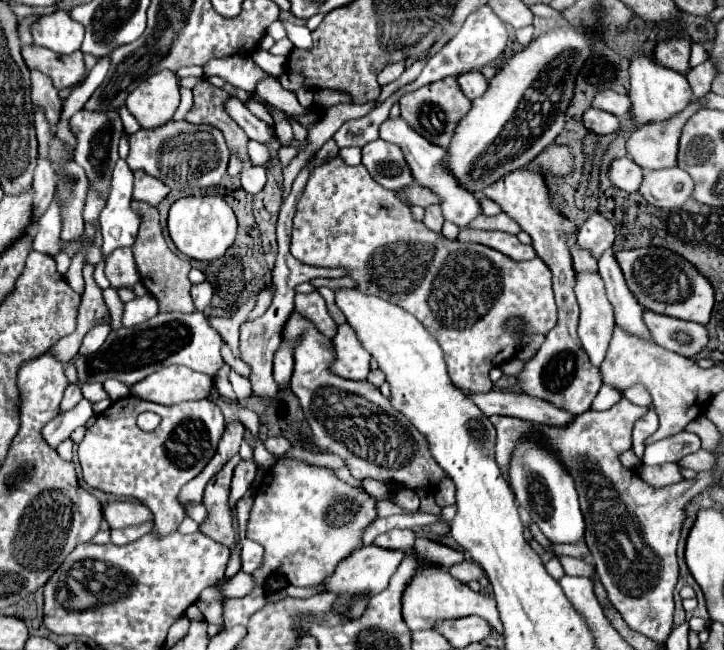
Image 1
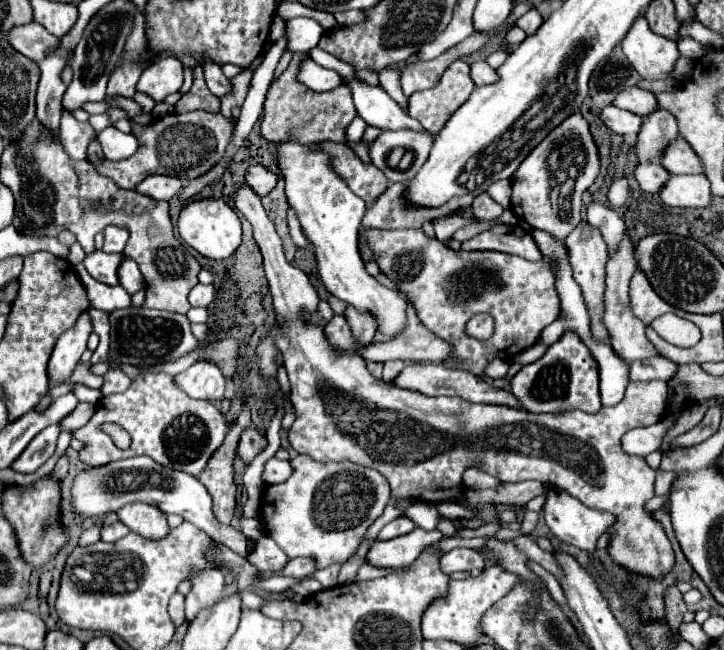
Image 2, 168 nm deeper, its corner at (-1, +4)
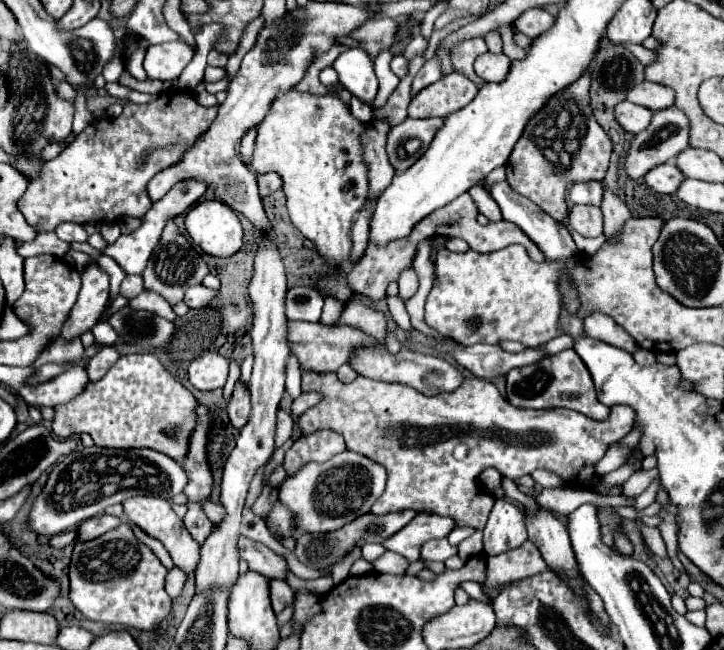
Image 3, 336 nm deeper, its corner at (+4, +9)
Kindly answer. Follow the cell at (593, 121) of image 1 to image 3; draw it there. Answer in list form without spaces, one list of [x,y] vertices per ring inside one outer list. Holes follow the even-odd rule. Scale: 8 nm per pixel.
[[[622,101],[618,107],[616,107],[616,119],[622,127],[626,127],[628,133],[638,133],[638,131],[644,131],[648,125],[650,125],[650,119],[652,119],[652,111],[642,107],[642,105],[634,105],[630,101]]]

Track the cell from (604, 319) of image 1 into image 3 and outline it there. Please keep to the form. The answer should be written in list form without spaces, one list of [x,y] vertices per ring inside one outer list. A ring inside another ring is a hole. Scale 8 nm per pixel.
[[[574,205],[568,213],[570,227],[584,237],[598,237],[602,233],[602,211],[594,205]]]

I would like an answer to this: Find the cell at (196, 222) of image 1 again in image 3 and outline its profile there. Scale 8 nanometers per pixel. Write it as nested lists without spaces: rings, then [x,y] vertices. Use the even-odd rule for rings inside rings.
[[[200,201],[186,215],[186,231],[204,253],[214,257],[230,257],[242,247],[244,229],[226,203]]]

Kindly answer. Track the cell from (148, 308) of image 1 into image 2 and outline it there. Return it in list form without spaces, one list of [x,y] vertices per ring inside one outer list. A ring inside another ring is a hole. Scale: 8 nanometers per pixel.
[[[77,264],[75,270],[87,290],[87,298],[93,308],[113,312],[113,310],[123,310],[123,308],[131,306],[131,296],[121,286],[107,286],[107,284],[97,282],[93,276],[89,276],[89,272],[83,268],[83,264]]]

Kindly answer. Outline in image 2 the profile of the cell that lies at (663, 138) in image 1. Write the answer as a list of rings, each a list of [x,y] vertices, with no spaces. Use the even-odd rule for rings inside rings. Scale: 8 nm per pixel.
[[[681,136],[679,140],[675,140],[675,144],[671,144],[671,148],[667,148],[667,152],[663,152],[663,156],[659,158],[659,164],[663,164],[663,168],[667,168],[667,172],[671,174],[695,174],[695,172],[701,174],[703,172],[701,160],[691,150],[687,140],[683,140]]]

